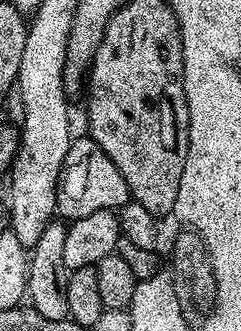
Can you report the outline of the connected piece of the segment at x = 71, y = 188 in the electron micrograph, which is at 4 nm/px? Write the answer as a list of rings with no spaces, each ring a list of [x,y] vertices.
[[[90,135],[72,139],[69,154],[65,154],[65,162],[61,166],[61,174],[57,182],[56,213],[64,221],[86,218],[89,214],[97,214],[97,210],[118,210],[131,200],[129,186],[125,186],[125,178],[121,178],[121,170],[113,166],[109,154],[97,146]]]

